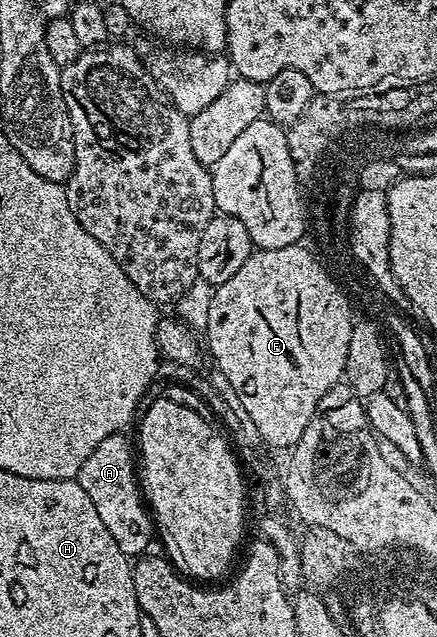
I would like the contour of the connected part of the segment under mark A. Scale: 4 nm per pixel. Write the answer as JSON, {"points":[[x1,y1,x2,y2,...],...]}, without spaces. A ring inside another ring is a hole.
{"points":[[126,431,109,434,85,458,85,466,81,466,78,474,79,485,93,498,93,506,97,506,97,514,101,514,101,522,113,534,113,540,121,546,128,558,138,557,146,553,151,539,156,539,157,525,153,513,143,495,141,472,137,467,137,448,127,437]]}

